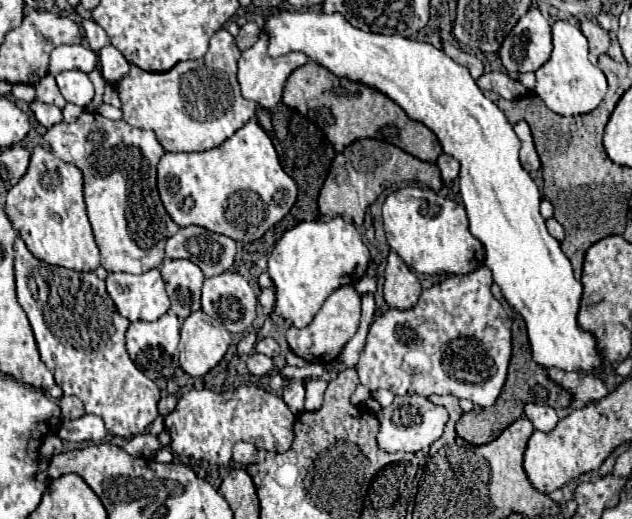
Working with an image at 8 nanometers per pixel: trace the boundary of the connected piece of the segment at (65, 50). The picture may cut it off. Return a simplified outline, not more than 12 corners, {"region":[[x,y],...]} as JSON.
{"region":[[83,45],[53,49],[49,73],[69,69],[89,73],[97,55]]}

